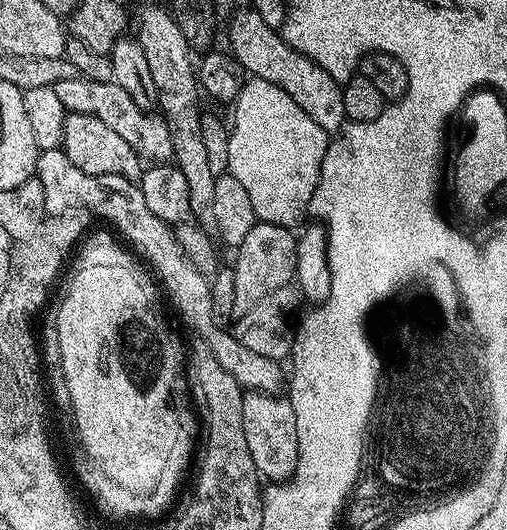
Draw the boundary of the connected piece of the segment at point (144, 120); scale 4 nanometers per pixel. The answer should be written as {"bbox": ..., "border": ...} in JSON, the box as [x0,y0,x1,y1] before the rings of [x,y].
{"bbox":[53,75,174,162],"border":[[[77,75],[64,78],[64,82],[56,82],[53,88],[56,90],[56,98],[60,98],[67,113],[79,112],[100,118],[104,126],[116,130],[116,134],[120,134],[120,138],[124,138],[124,142],[128,142],[128,146],[132,146],[132,150],[136,150],[138,155],[147,161],[166,162],[173,157],[174,147],[170,141],[170,128],[165,120],[153,111],[136,106],[119,84],[101,84]]]}

